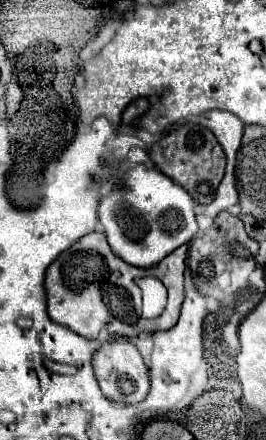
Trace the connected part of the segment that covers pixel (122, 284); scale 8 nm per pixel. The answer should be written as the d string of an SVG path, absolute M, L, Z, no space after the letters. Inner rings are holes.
M89 232L79 238L71 248L67 248L59 258L47 268L45 274L45 296L47 296L47 314L53 322L73 330L83 338L97 338L101 330L109 336L127 336L137 338L141 332L153 334L159 330L169 330L177 324L181 314L181 304L185 298L183 292L183 272L185 272L185 258L187 258L187 244L173 250L169 256L161 260L161 264L151 268L137 268L121 260L109 248L105 234ZM137 276L155 276L159 278L167 292L167 306L161 316L151 320L141 320L139 312L139 288L133 282Z

